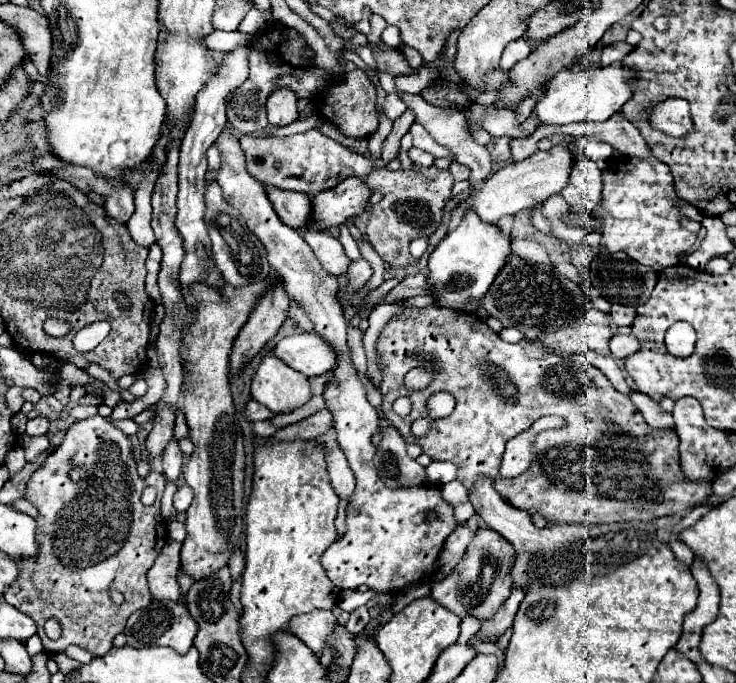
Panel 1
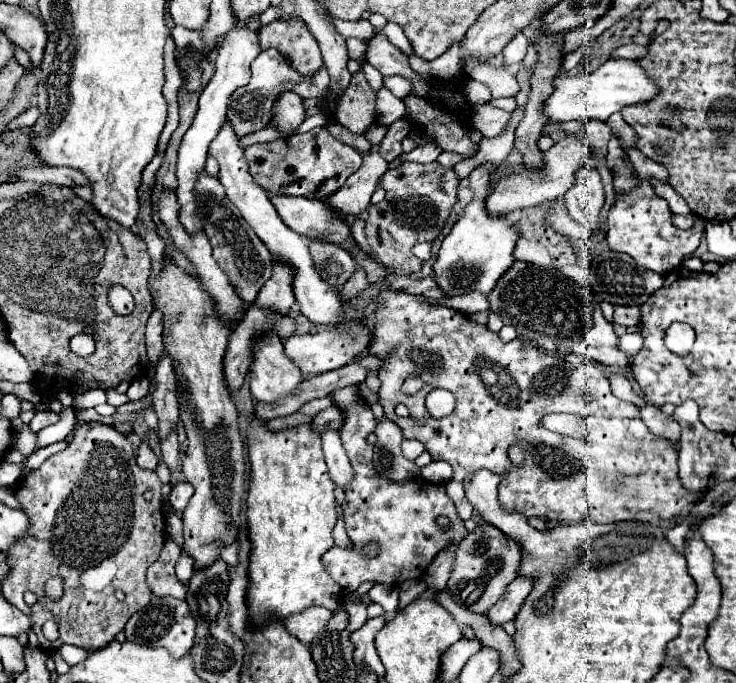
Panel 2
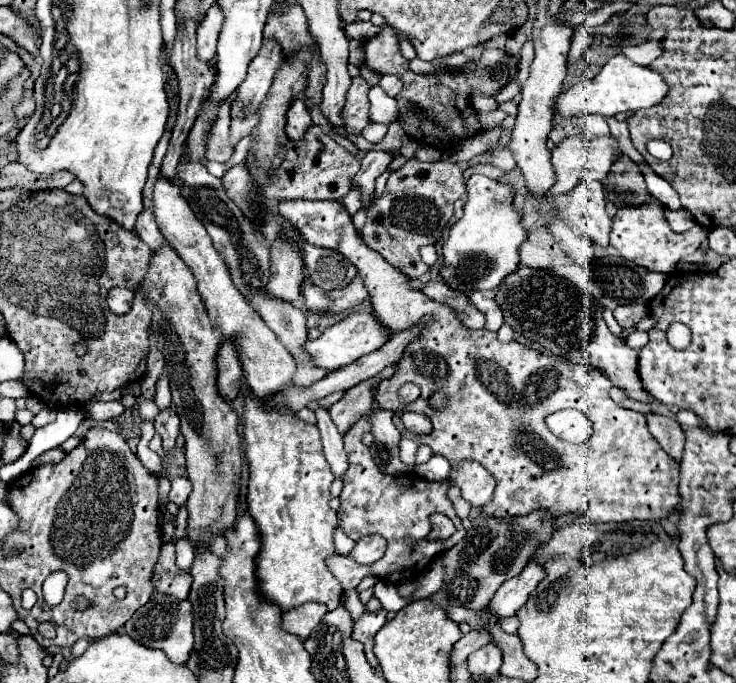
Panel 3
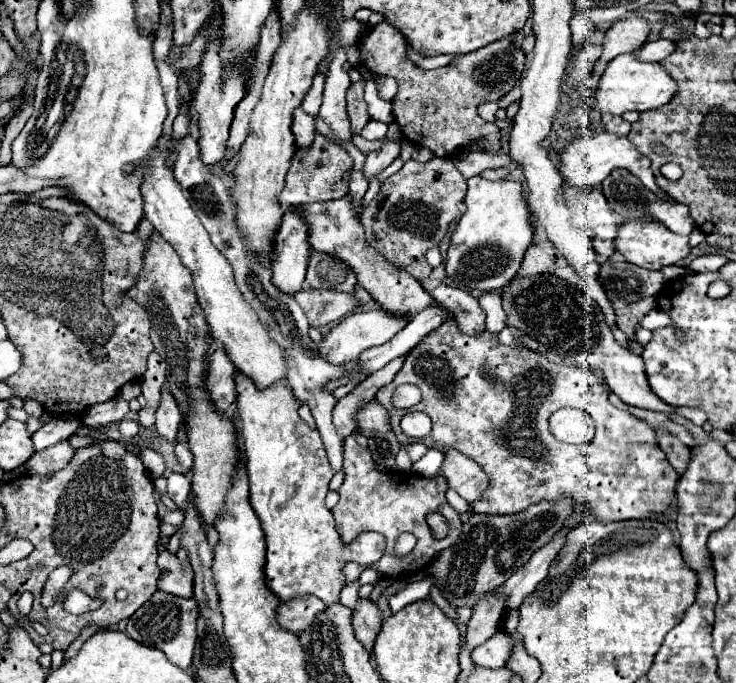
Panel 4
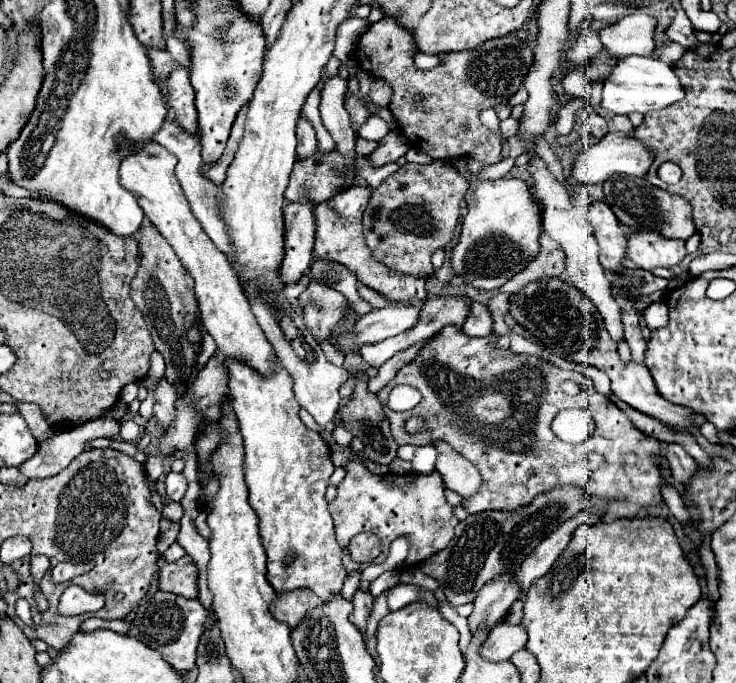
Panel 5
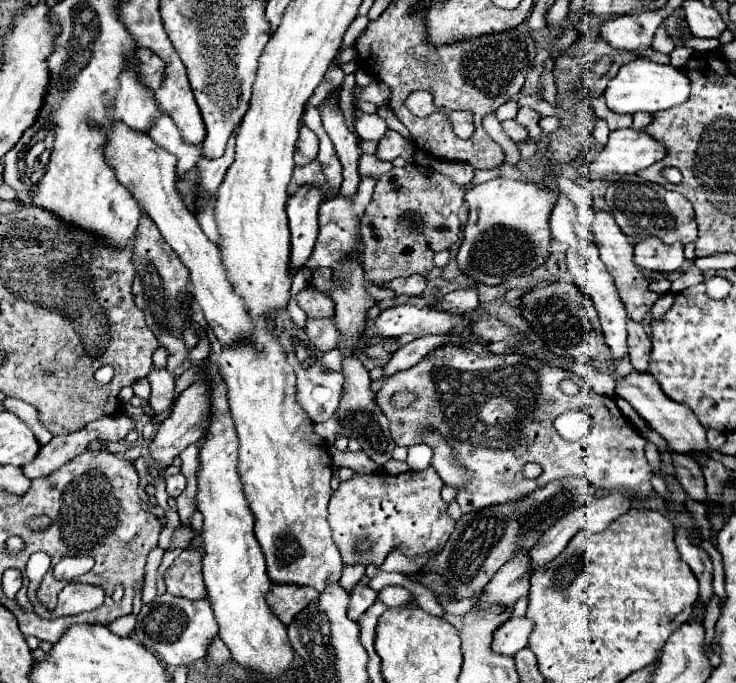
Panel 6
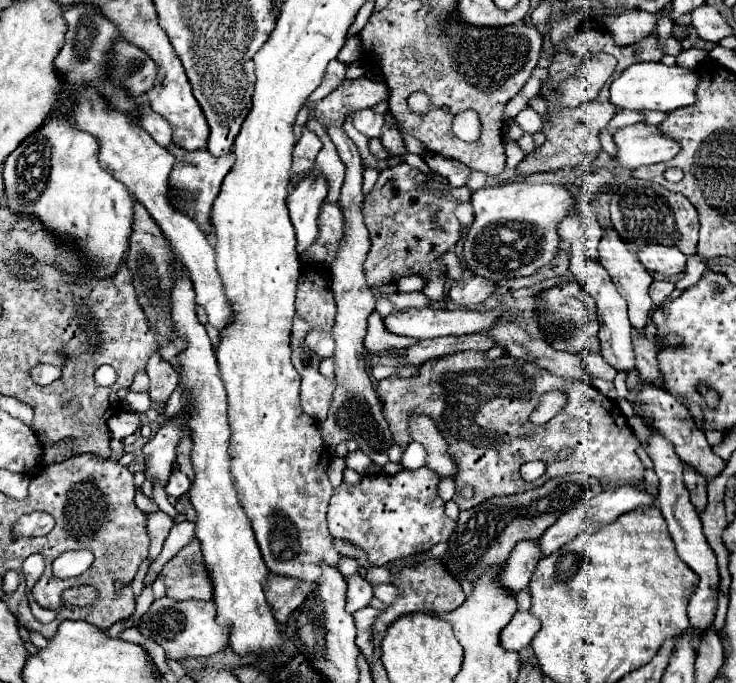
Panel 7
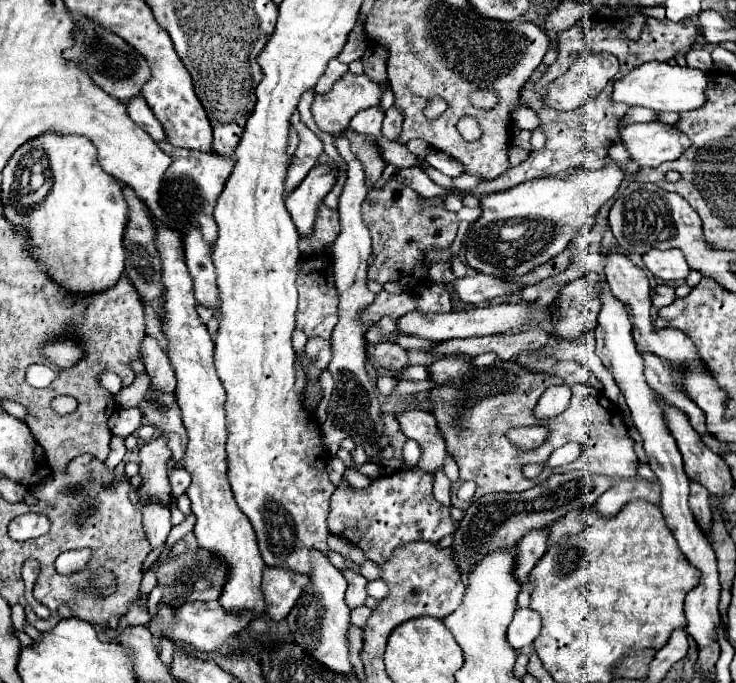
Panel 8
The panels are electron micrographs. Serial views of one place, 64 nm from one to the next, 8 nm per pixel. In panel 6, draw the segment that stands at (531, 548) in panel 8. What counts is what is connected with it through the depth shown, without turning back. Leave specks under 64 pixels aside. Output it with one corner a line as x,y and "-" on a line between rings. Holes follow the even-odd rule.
518,552
484,588
480,596
482,606
512,606
518,598
528,596
530,576
528,576
528,552

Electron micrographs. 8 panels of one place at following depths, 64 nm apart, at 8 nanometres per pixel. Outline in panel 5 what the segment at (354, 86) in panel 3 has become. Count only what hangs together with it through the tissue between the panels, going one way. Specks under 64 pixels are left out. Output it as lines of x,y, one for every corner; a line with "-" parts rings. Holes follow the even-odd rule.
348,96
348,100
346,100
346,110
348,110
348,114
350,114
350,120
352,120
352,128
354,128
354,130
358,130
358,128
362,126
362,122
370,116
370,112
368,112
354,96

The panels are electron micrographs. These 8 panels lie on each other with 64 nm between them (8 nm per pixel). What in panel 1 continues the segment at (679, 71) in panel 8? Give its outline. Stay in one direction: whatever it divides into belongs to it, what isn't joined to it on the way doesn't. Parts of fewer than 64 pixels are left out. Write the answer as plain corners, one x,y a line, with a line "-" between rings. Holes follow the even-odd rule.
612,62
596,70
573,71
563,69
548,82
546,94
536,102
536,116
540,124
570,124
570,122
604,122
632,98
630,82
634,80
634,68
624,62

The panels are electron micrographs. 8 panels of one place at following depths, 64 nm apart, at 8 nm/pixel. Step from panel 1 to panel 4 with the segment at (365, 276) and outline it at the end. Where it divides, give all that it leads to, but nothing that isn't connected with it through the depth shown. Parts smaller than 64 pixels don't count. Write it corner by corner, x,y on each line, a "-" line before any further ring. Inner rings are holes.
358,284
354,294
346,292
336,292
336,290
314,290
314,288
304,288
296,296
296,302
304,310
310,326
314,328
324,328
330,322
336,322
350,314
358,302
366,306
376,306
372,296

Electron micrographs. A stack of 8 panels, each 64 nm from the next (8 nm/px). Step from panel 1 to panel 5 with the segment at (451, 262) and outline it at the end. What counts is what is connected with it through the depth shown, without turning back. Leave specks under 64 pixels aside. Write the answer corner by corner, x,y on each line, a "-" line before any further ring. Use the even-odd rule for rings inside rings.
472,178
466,204
468,214
462,222
460,242
452,252
452,268
468,284
482,290
496,290
540,254
540,204
532,200
526,182
516,178
488,182

